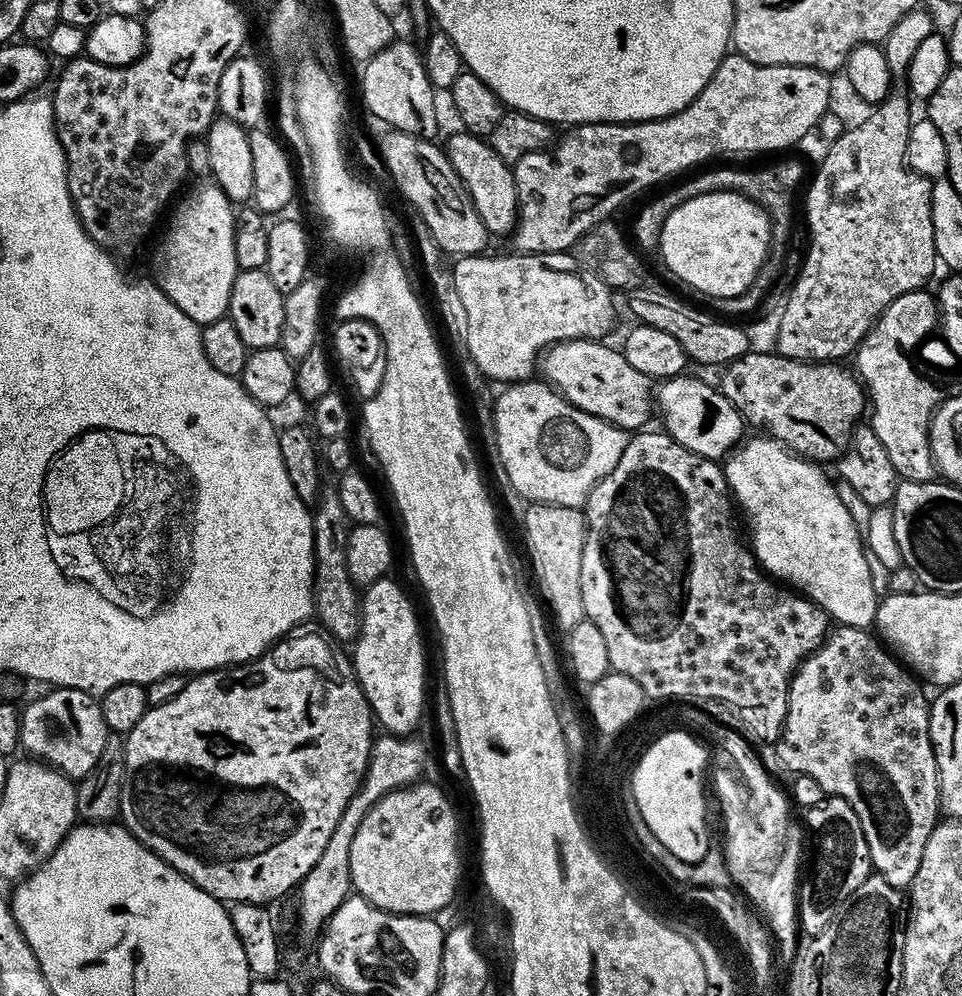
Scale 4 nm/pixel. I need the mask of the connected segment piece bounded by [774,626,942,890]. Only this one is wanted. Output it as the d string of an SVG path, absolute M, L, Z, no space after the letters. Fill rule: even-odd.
M837 627L824 637L824 643L818 650L811 652L796 667L788 687L788 709L784 719L784 729L780 731L780 739L774 744L777 758L792 771L792 774L803 774L814 778L814 782L822 786L825 794L842 798L852 807L854 814L858 814L858 822L862 822L862 834L866 834L866 846L870 854L872 872L886 878L890 886L901 890L911 889L914 874L918 874L918 865L922 862L922 850L926 850L926 842L930 842L930 834L942 816L936 755L930 738L930 722L928 721L930 700L929 697L924 697L920 687L922 687L921 681L871 631L862 628Z

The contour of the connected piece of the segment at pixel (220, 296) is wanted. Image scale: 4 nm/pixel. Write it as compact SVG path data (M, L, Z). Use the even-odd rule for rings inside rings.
M215 183L205 184L208 184L205 188L194 189L175 205L176 213L167 217L168 229L156 252L160 289L182 314L201 326L226 315L238 271L234 258L236 212L233 201Z

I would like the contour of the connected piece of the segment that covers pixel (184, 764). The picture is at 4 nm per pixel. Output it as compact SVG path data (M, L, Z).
M308 632L305 636L289 635L287 638L281 639L272 645L263 656L257 660L247 664L237 664L230 668L218 668L215 672L201 672L193 675L188 681L186 690L182 690L182 694L178 694L175 698L170 698L170 702L162 702L161 704L149 707L148 713L141 718L134 726L132 732L127 733L124 741L124 749L126 750L126 778L124 779L124 795L120 802L119 819L125 828L134 834L134 838L138 838L144 843L154 854L158 854L158 858L162 858L174 870L178 870L178 874L182 874L190 882L194 882L194 886L198 886L202 890L206 890L206 894L210 894L216 900L221 902L231 902L232 904L263 904L271 905L271 900L276 900L279 896L284 896L288 891L295 889L303 880L306 874L310 874L312 867L318 862L318 858L322 858L322 850L326 850L326 842L330 842L330 834L334 834L334 826L338 826L338 818L342 818L342 810L346 810L346 806L350 802L350 798L354 798L354 794L360 789L361 782L364 781L364 775L368 769L368 759L372 753L374 743L374 717L372 707L368 705L368 699L364 697L364 692L360 689L360 684L356 681L356 674L352 670L352 661L347 655L343 656L337 645L331 639L325 638L323 635L315 636L314 633Z

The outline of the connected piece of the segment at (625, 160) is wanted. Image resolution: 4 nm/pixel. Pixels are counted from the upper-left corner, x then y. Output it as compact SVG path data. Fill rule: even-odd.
M728 54L710 82L706 82L703 90L681 112L664 116L661 120L638 120L634 124L578 124L569 127L565 131L568 133L561 140L559 137L551 150L526 154L512 169L520 203L520 219L516 221L514 233L515 251L520 254L567 253L595 224L609 219L613 215L611 212L618 211L627 200L634 199L647 188L655 189L695 169L700 166L695 164L711 156L724 156L727 152L780 152L783 148L794 147L811 128L813 131L819 125L820 119L829 111L832 84L828 80L831 80L829 73L816 68L758 66L746 58ZM619 184L620 192L608 192Z

